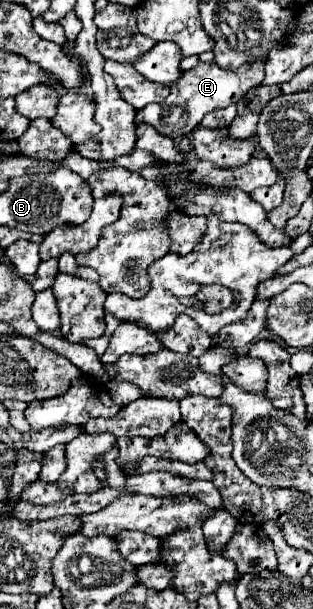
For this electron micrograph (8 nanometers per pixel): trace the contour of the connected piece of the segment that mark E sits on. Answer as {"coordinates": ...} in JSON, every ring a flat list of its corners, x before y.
{"coordinates":[[257,60,249,66,241,66,239,70,223,70,215,62,199,62,195,68,181,74,181,82,177,82,177,86,171,86,171,92,163,102,149,104,143,110,139,110,135,116,135,124,149,124,149,126,165,124,173,128,177,138,189,136,193,128,201,124,207,112,217,108,227,108,229,104,241,100,241,96,245,96,249,88,259,86,263,82,263,66,265,62]]}

